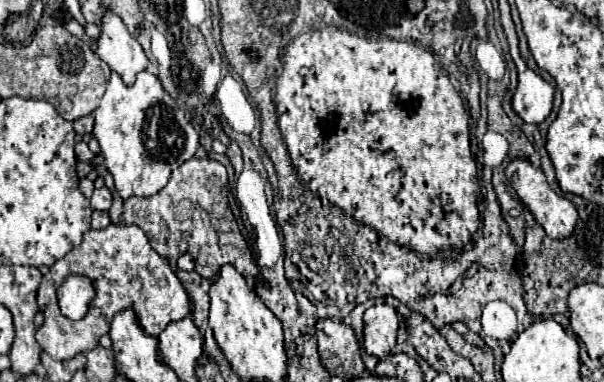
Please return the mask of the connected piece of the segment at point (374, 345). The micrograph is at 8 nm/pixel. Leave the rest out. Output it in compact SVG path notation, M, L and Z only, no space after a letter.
M374 304L364 312L364 350L366 354L384 358L396 344L398 314L388 304Z

